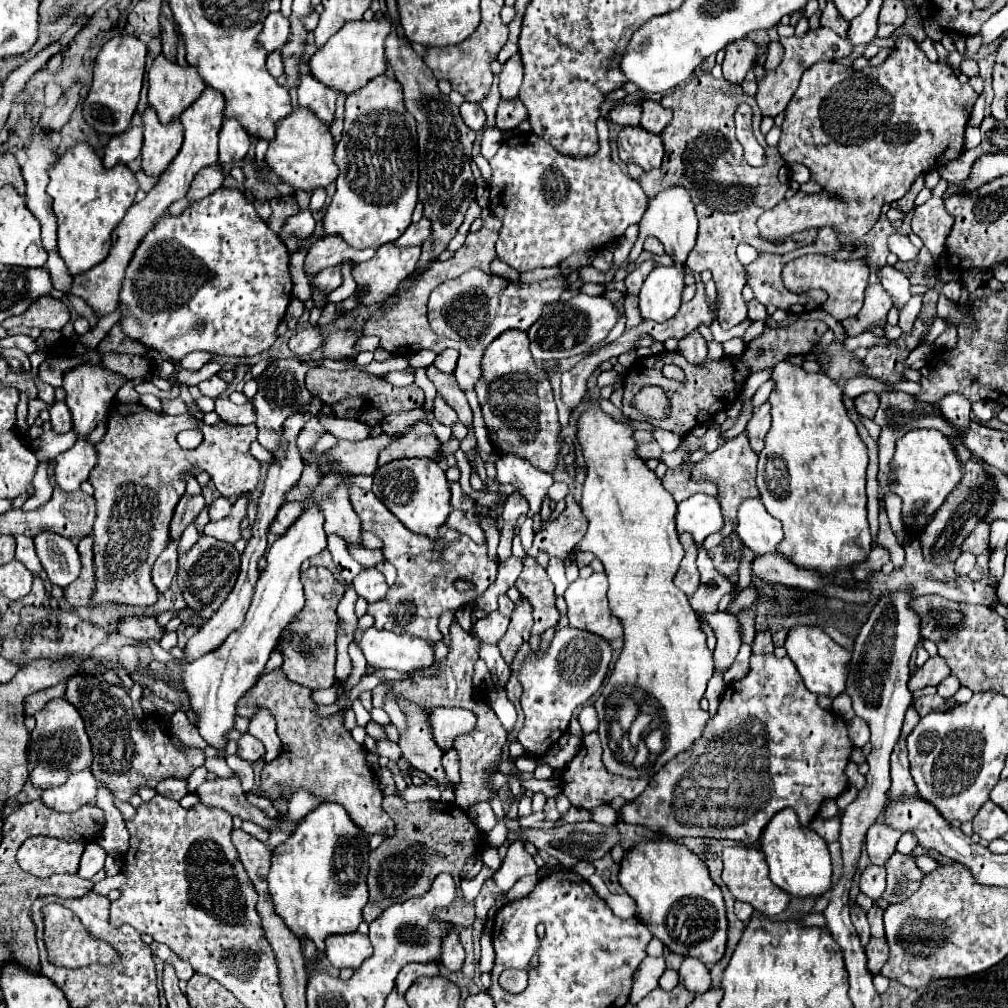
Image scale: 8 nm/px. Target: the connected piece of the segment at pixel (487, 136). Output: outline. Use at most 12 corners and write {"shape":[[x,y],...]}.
{"shape":[[483,126],[481,154],[489,160],[501,146],[501,130]]}

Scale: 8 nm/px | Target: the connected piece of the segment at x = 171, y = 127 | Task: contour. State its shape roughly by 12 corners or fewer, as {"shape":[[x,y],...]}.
{"shape":[[143,114],[143,172],[159,178],[183,142],[179,120]]}

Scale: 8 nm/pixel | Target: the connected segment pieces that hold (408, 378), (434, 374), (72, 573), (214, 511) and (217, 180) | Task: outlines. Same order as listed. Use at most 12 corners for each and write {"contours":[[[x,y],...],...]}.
{"contours":[[[413,368],[387,372],[383,380],[393,386],[413,384]],[[427,366],[427,378],[457,412],[461,424],[473,428],[471,408],[453,374]],[[41,532],[33,540],[53,584],[65,588],[81,574],[71,538]],[[221,496],[209,506],[211,520],[221,520],[231,510],[231,500]],[[219,164],[203,168],[191,182],[187,198],[201,200],[223,188]]]}

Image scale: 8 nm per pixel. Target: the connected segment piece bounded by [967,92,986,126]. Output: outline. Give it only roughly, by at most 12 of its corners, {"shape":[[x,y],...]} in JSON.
{"shape":[[986,94],[973,106],[968,126],[980,126],[985,117]]}

